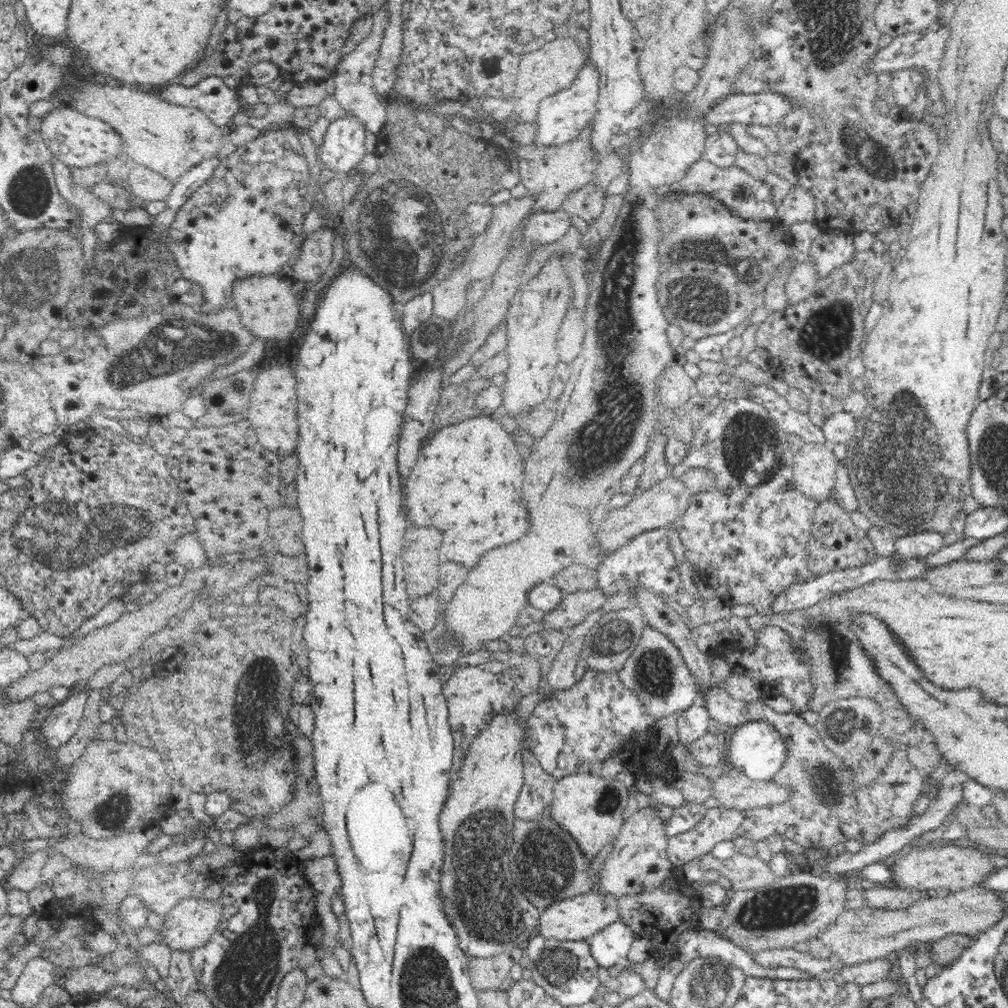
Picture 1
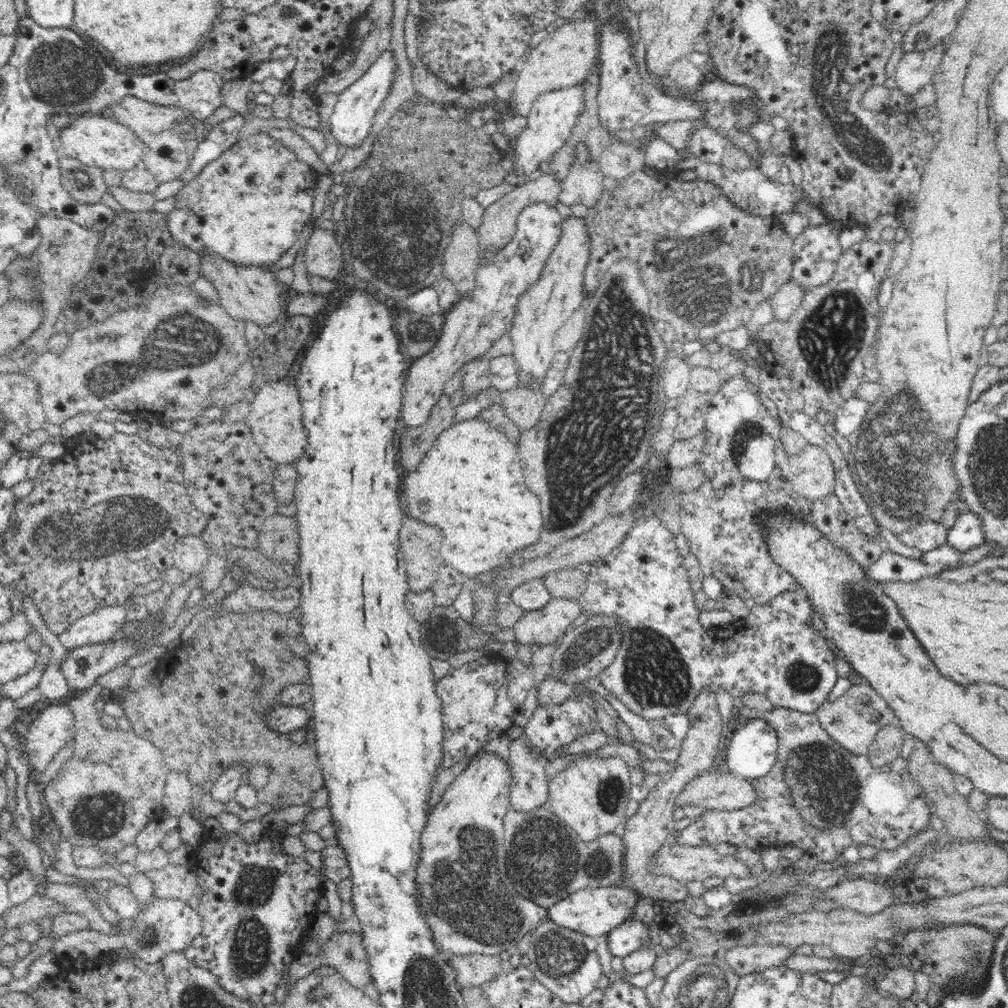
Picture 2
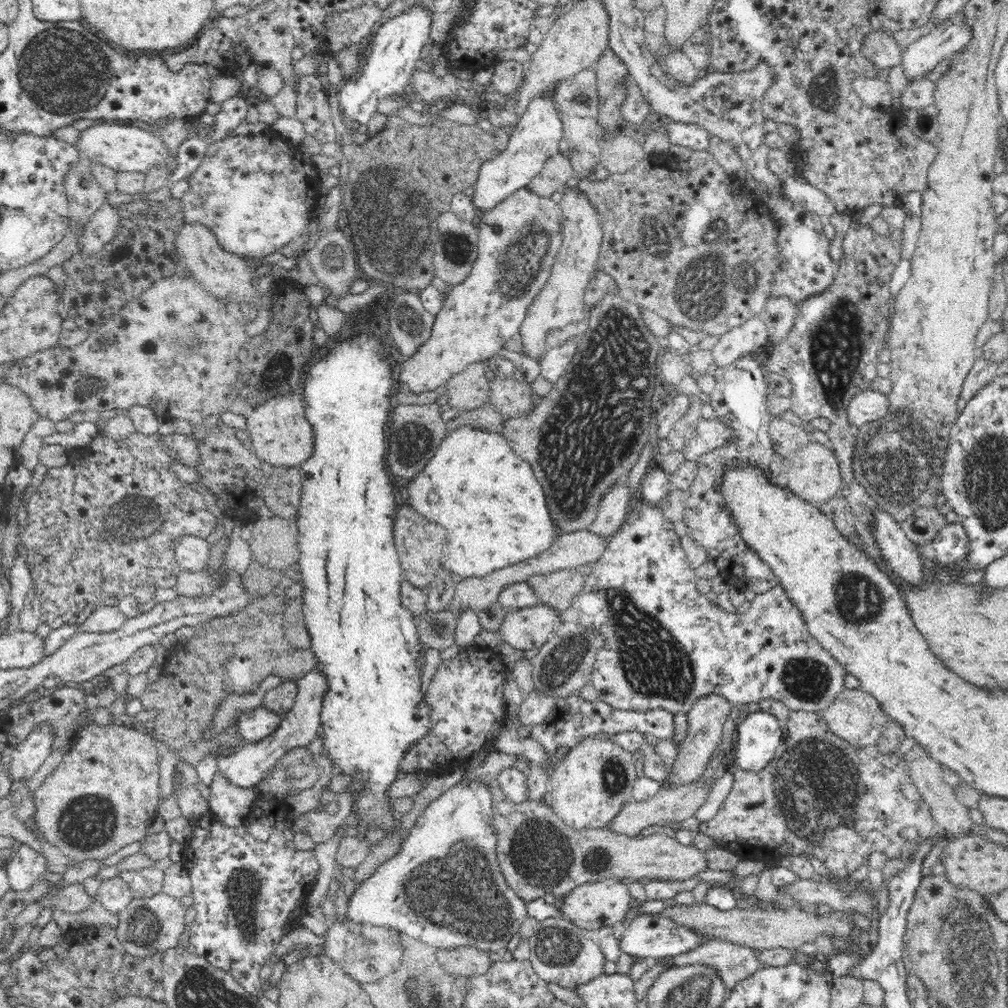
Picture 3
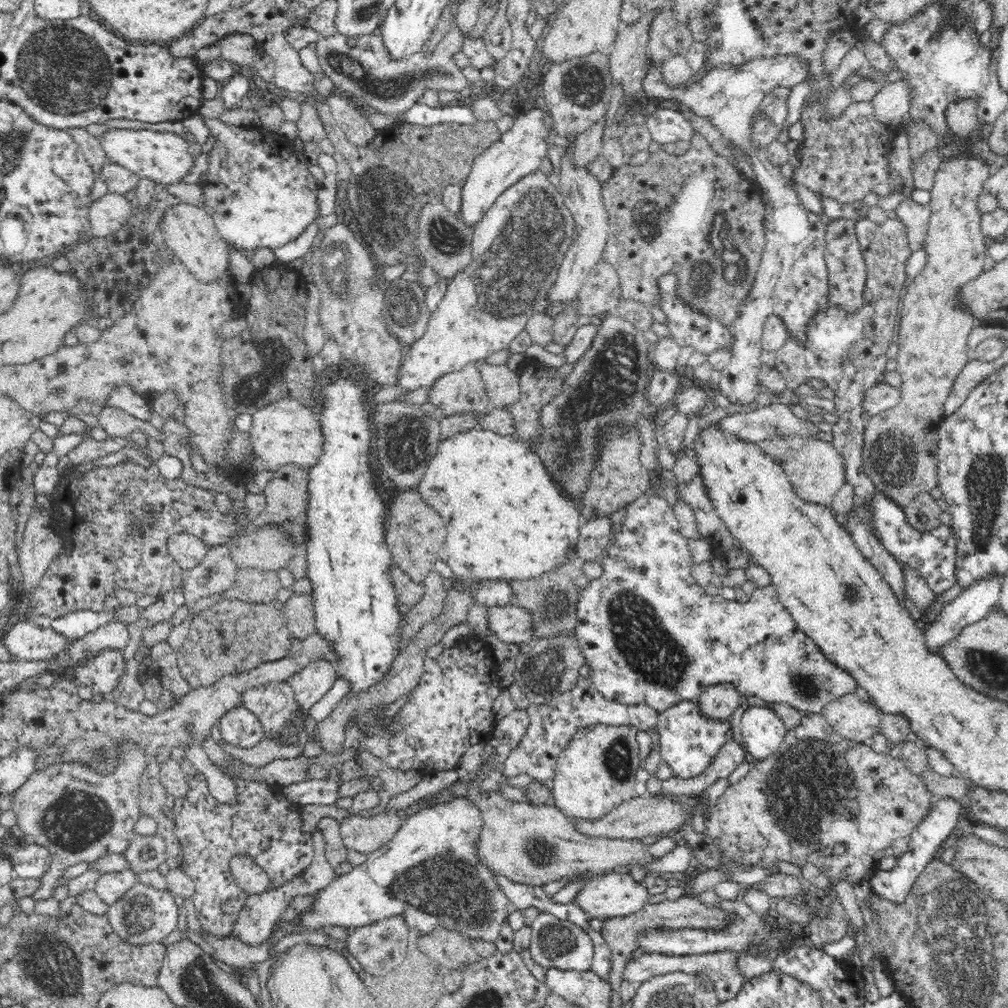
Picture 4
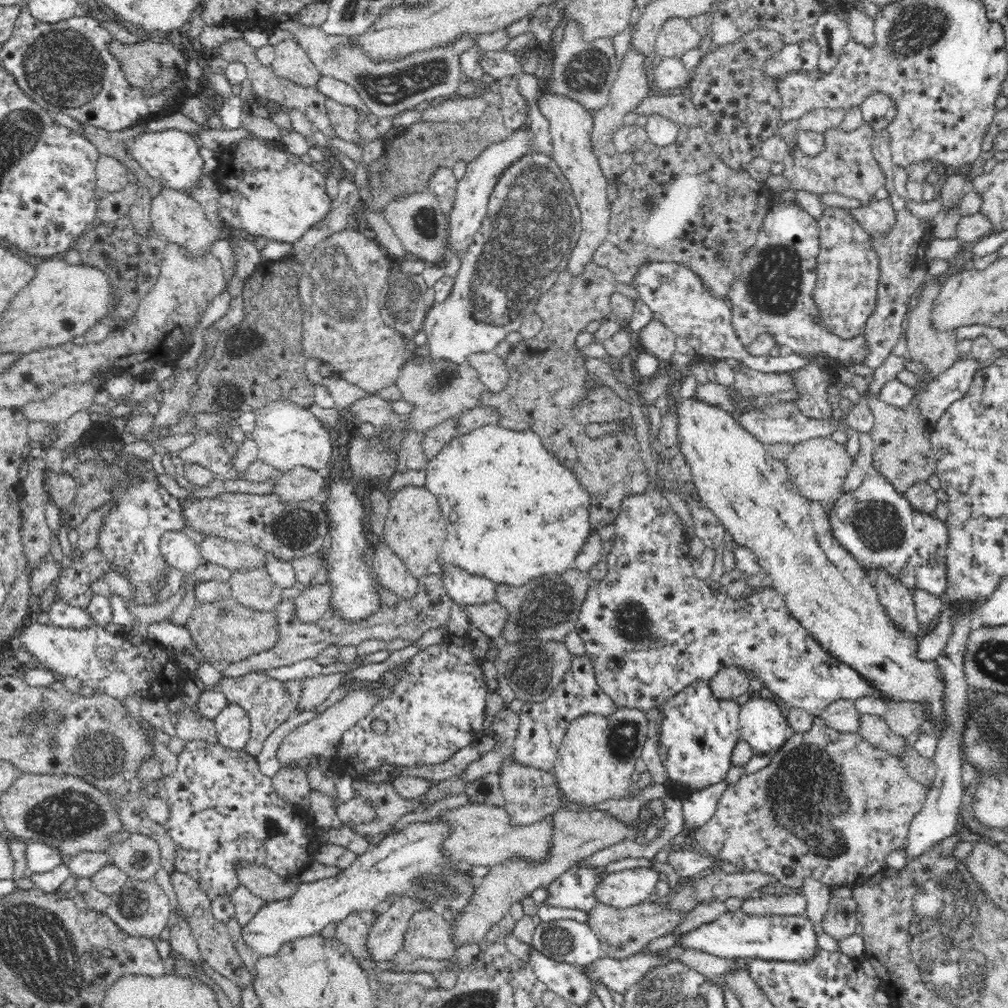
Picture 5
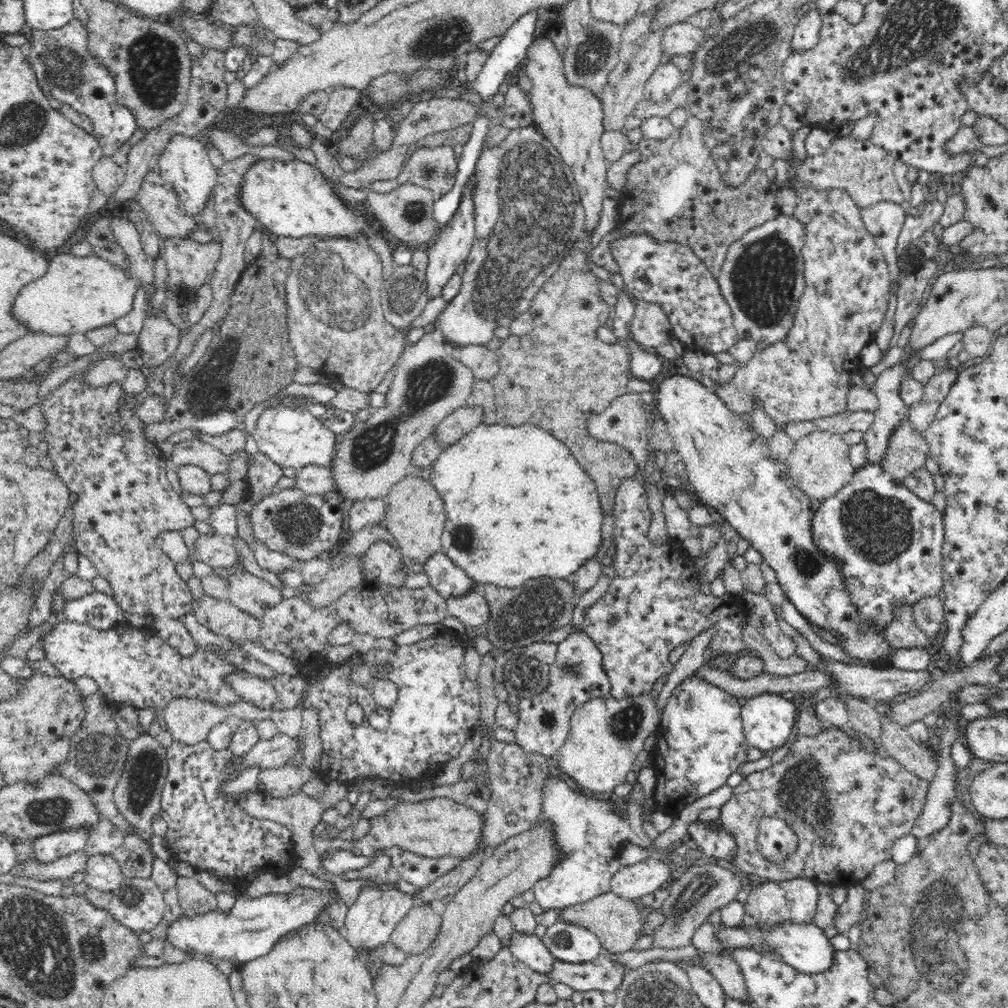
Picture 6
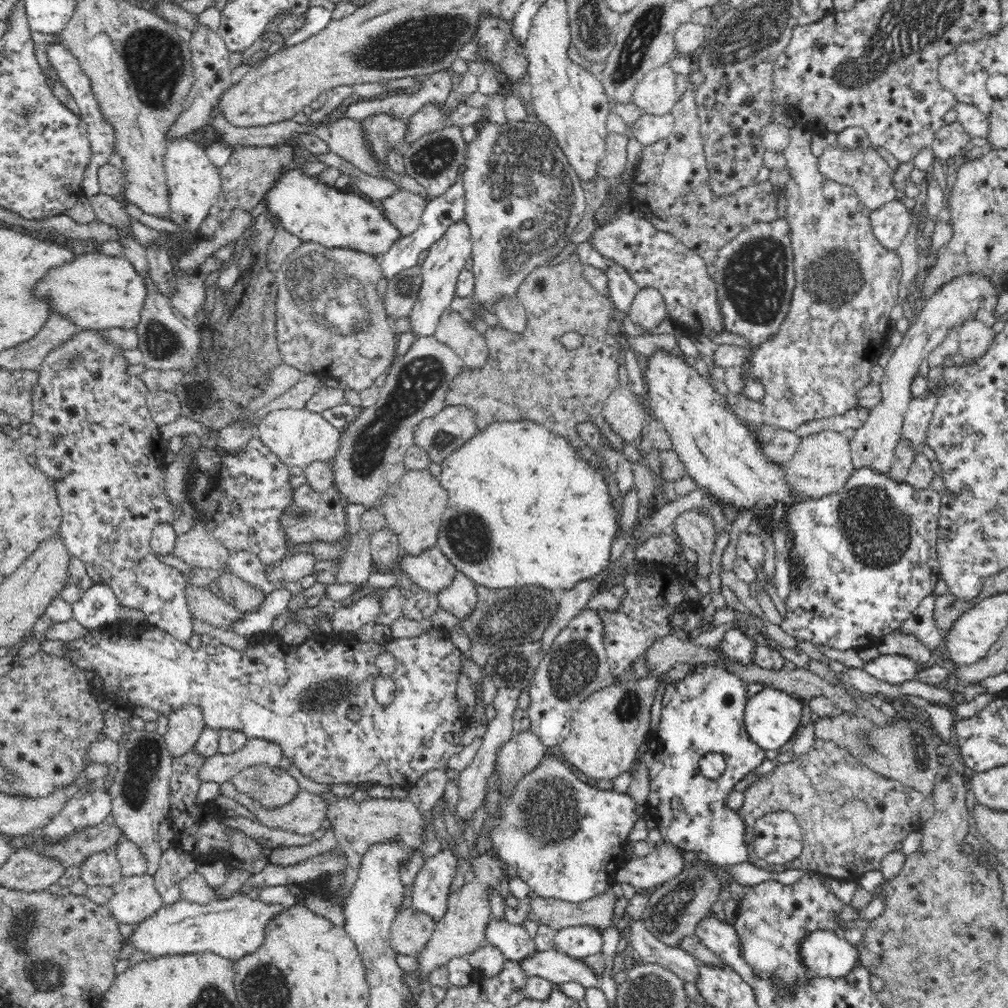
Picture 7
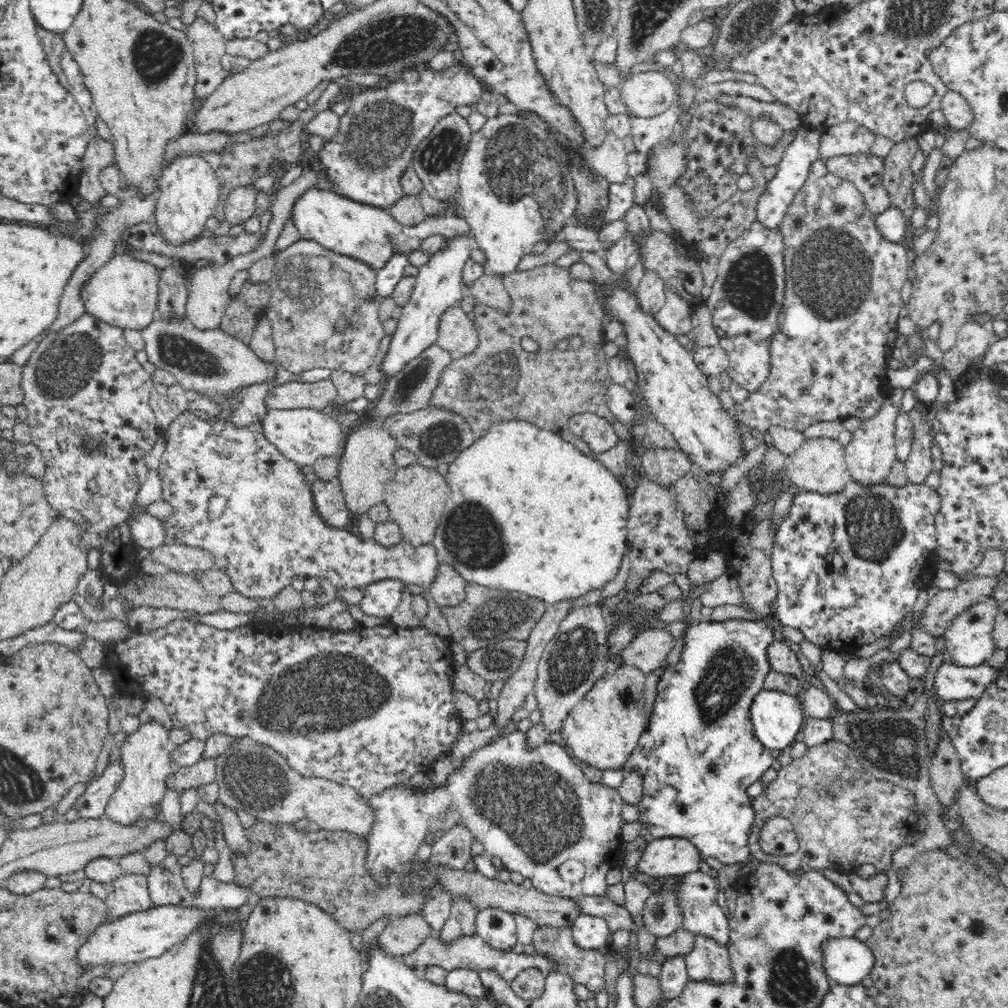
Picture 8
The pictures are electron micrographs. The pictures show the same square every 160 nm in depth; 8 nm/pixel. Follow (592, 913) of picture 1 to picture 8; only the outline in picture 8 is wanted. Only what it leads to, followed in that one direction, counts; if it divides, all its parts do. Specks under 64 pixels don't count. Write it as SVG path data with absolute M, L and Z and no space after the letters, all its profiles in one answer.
M680 837L655 839L644 846L636 870L648 877L682 877L700 870L703 860L692 842Z

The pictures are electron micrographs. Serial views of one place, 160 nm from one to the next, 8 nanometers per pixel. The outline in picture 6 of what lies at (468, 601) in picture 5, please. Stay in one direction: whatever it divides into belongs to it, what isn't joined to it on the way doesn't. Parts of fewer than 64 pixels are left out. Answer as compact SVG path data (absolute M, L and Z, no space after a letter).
M443 552L434 553L423 566L432 588L438 590L446 599L460 598L474 592L478 584L472 580L463 568L454 564Z

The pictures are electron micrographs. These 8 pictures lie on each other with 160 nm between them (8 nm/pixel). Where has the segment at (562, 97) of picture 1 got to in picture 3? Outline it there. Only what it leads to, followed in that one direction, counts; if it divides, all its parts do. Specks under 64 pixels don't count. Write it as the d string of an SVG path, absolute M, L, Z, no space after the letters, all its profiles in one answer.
M551 92L544 93L529 102L523 112L515 132L508 140L508 146L500 156L486 162L478 175L475 189L471 191L475 206L481 213L494 208L520 189L526 186L544 168L545 163L556 156L560 150L564 125L560 119L555 100Z

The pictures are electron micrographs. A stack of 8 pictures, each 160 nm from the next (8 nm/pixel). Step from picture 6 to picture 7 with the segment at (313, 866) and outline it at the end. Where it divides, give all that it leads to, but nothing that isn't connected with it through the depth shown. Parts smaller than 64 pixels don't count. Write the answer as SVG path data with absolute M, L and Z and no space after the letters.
M232 781L223 782L220 784L220 790L222 794L232 800L238 802L238 804L246 807L248 811L254 813L256 820L268 827L278 827L282 830L295 832L300 836L314 834L317 828L322 826L322 822L326 820L326 811L328 809L328 799L323 794L313 794L309 791L298 788L295 796L288 803L284 803L284 806L276 806L276 808L268 808L262 806L257 800L254 800L249 794L238 792Z

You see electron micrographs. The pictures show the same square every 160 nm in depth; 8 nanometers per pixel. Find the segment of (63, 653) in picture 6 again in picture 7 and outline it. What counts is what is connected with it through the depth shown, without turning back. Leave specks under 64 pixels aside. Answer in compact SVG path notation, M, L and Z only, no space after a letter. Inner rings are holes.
M120 607L119 621L114 625L113 628L106 632L101 632L99 629L88 629L84 634L84 637L78 638L74 641L68 642L67 646L64 649L64 658L69 664L73 666L78 666L82 671L90 671L96 673L100 677L100 681L103 684L102 689L105 690L116 705L120 705L126 708L133 708L136 706L148 706L152 710L157 710L162 714L169 714L172 709L180 708L184 704L195 704L200 708L204 713L204 720L206 727L213 728L214 730L220 731L221 729L232 729L239 730L243 732L248 739L265 739L270 742L278 743L282 747L284 754L285 762L292 761L299 769L300 772L312 778L314 782L320 784L363 784L367 786L368 784L373 785L382 785L382 786L392 786L396 784L399 787L404 786L404 784L410 784L410 782L415 782L420 779L421 776L424 776L429 770L438 770L444 769L447 766L448 760L454 754L457 754L465 747L462 741L463 734L465 729L470 724L470 717L465 714L461 704L459 703L457 697L457 684L458 678L462 674L463 664L461 662L461 652L454 644L452 643L451 636L447 631L443 631L437 628L432 628L427 633L422 635L411 637L411 638L402 638L402 640L395 640L392 642L390 638L388 642L378 644L377 646L374 643L368 642L366 648L370 648L370 658L372 654L374 656L381 652L390 652L392 656L396 656L398 660L398 670L396 674L392 677L395 681L395 697L394 700L388 705L383 707L382 705L376 702L374 695L372 695L372 688L374 681L379 677L379 673L376 669L376 664L370 664L366 658L364 658L364 676L358 678L358 672L354 674L354 670L348 674L340 674L340 648L332 648L332 636L329 635L313 635L310 637L310 640L306 640L305 644L298 647L289 647L285 645L279 636L268 636L268 634L263 634L261 637L256 639L249 639L250 648L245 652L238 652L230 648L230 646L224 646L218 639L211 638L206 634L194 634L190 638L188 644L183 644L179 642L174 636L157 629L151 623L148 623L147 617L142 611L136 609L128 609L127 607ZM350 706L360 706L363 710L363 718L359 722L351 722L346 717L346 710Z

